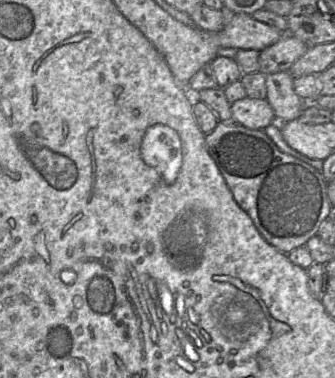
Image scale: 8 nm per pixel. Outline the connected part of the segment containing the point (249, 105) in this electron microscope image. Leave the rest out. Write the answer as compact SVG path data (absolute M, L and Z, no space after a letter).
M248 96L231 104L234 121L250 129L265 129L276 120L268 100Z

